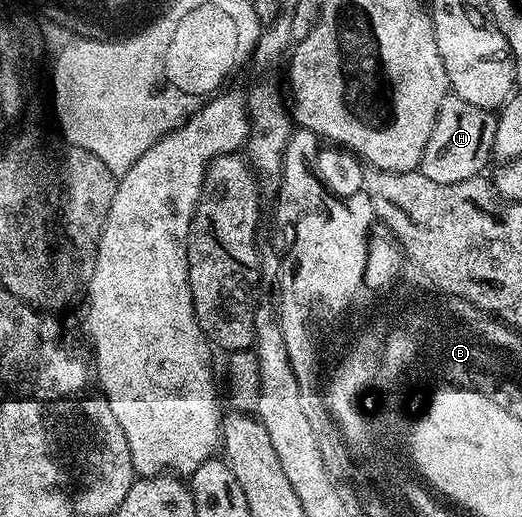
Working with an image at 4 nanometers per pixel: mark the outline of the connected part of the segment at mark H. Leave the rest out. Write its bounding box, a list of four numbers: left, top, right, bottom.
[421,98,497,183]

